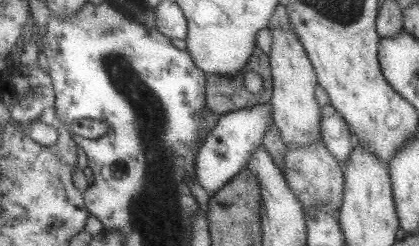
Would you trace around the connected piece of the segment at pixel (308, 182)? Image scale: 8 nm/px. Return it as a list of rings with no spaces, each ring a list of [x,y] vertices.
[[[320,139],[306,147],[288,147],[283,173],[290,189],[300,200],[305,211],[312,206],[326,206],[326,210],[330,212],[339,212],[342,207],[345,182],[343,166],[333,158]]]

